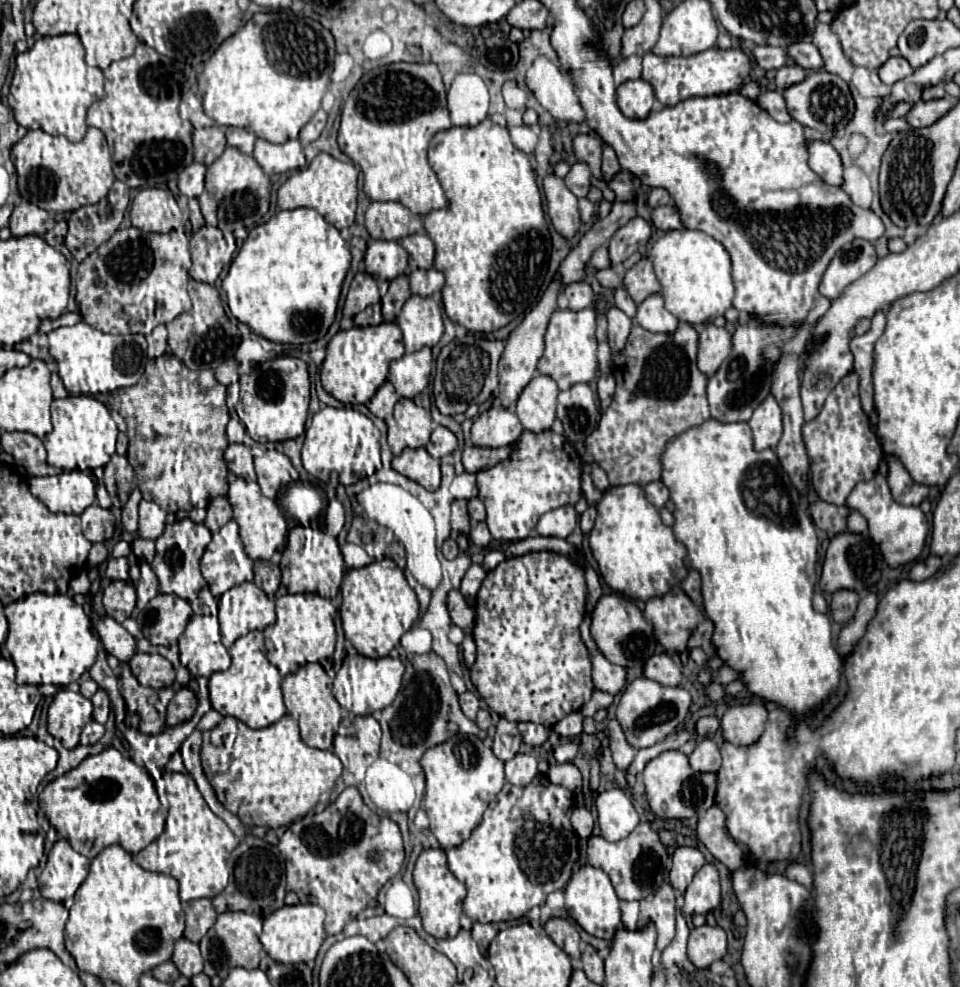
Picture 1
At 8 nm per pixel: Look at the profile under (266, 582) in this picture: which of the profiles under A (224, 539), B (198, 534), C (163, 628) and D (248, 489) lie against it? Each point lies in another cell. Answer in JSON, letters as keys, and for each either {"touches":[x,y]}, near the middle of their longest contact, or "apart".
{"A":{"touches":[252,570]},"B":"apart","C":"apart","D":{"touches":[261,559]}}

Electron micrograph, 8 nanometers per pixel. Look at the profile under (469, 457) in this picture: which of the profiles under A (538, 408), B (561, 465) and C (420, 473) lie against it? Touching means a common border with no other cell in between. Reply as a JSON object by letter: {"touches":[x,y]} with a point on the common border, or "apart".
{"A":"apart","B":{"touches":[497,462]},"C":"apart"}

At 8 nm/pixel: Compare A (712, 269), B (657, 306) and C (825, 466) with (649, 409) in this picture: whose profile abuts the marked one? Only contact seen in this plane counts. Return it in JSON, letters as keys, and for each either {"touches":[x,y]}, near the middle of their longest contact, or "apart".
{"A":{"touches":[688,322]},"B":{"touches":[654,331]},"C":"apart"}

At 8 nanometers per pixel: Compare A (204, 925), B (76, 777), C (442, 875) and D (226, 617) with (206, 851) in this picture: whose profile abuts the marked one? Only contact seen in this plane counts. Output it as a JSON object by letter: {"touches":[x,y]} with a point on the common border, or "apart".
{"A":{"touches":[197,898]},"B":{"touches":[164,821]},"C":"apart","D":"apart"}

